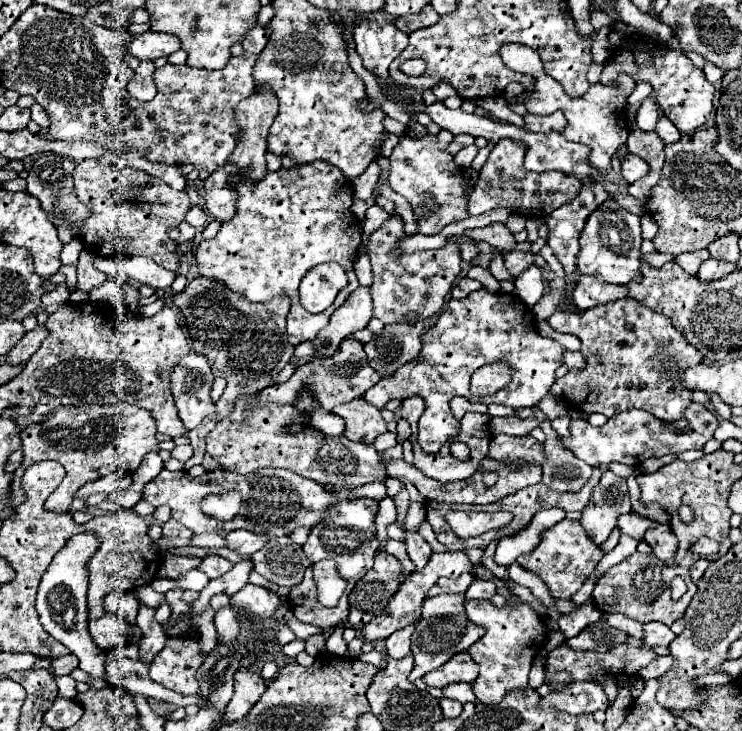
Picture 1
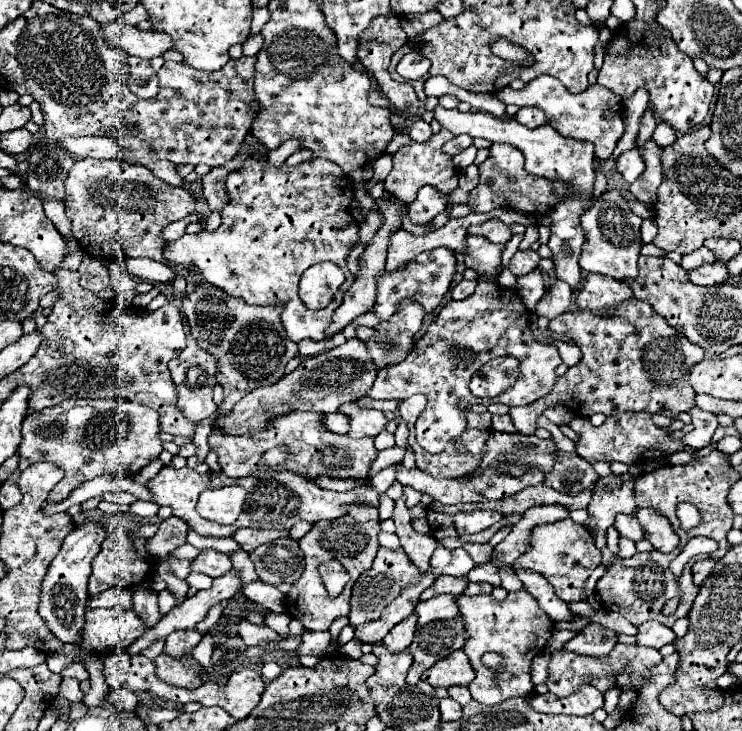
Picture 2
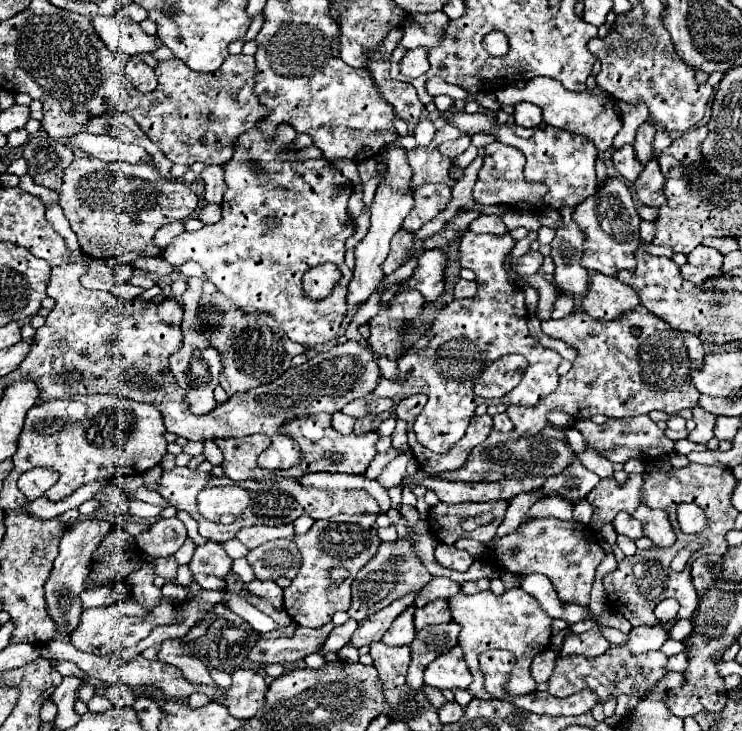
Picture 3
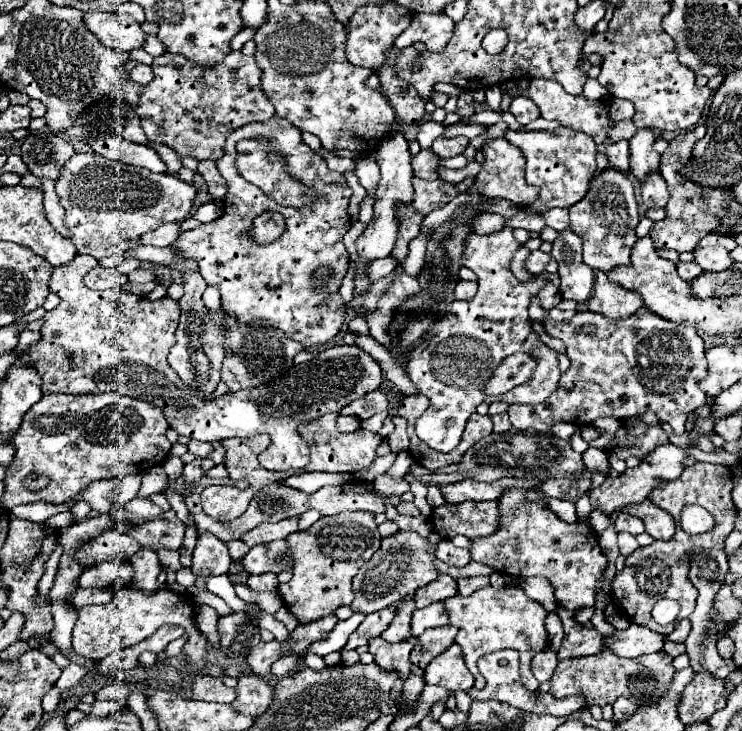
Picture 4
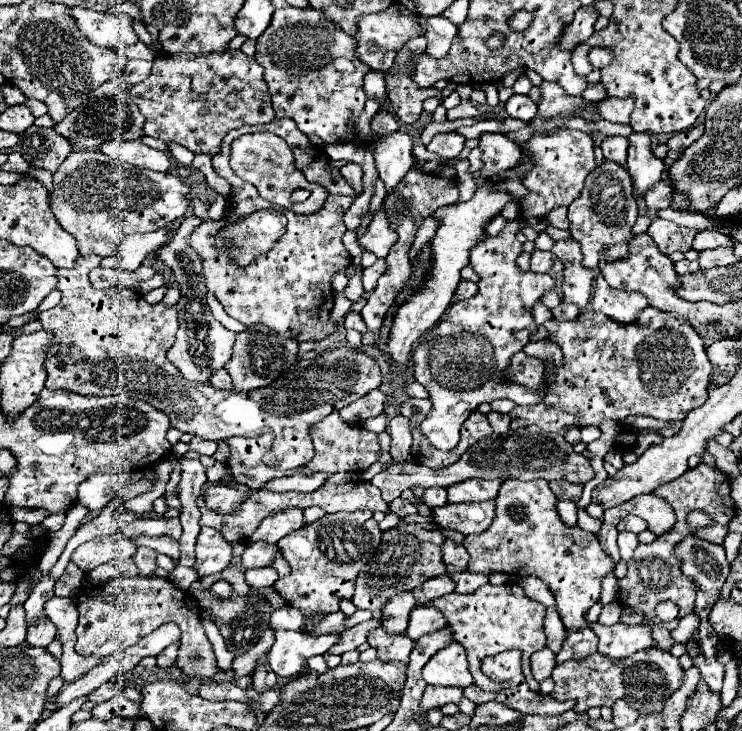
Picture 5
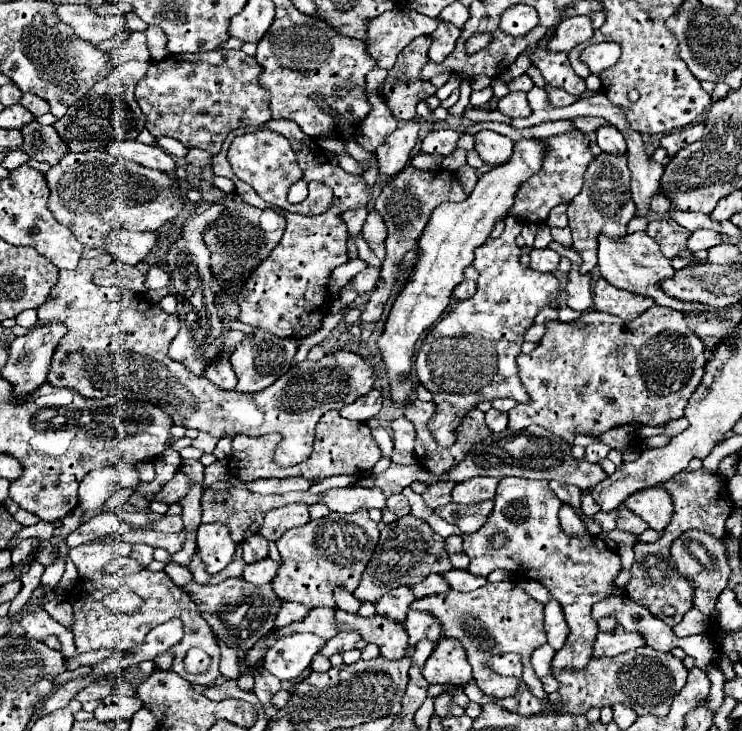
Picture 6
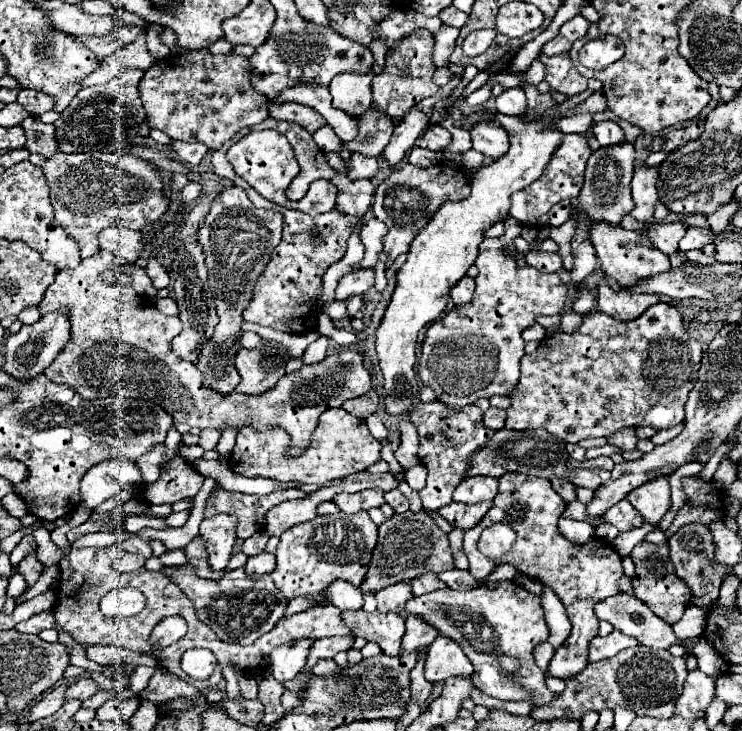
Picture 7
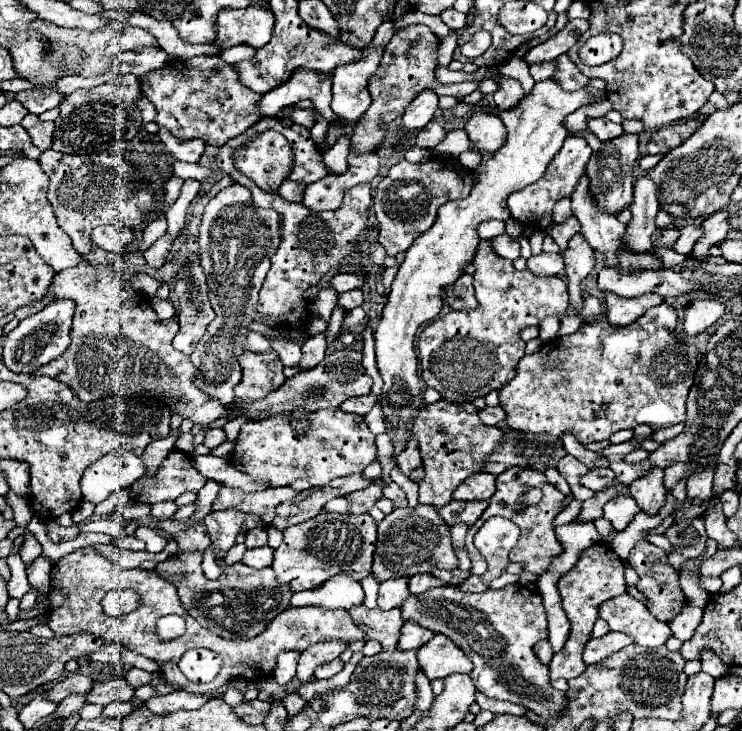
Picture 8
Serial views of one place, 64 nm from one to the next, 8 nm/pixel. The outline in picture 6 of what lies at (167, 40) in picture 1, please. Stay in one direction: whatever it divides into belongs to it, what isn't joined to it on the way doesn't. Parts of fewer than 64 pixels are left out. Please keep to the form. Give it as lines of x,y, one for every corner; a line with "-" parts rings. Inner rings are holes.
56,4
56,16
60,22
70,26
76,32
76,36
92,44
128,32
124,16
98,16
90,12
88,6

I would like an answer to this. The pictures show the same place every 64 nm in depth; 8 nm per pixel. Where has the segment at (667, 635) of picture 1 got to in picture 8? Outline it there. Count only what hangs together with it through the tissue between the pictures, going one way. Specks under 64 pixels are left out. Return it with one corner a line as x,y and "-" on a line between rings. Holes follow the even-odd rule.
608,632
602,638
592,638
584,646
584,662
596,664
604,656
608,656
608,654
612,654
612,652
616,652
616,650
628,646
628,644
632,644
632,638
624,636
622,632

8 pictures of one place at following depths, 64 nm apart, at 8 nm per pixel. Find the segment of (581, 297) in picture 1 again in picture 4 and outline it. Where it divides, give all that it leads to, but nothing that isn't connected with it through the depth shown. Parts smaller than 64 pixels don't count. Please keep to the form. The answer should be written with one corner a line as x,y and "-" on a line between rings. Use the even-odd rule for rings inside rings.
596,272
594,292
586,306
588,310
600,312
612,320
628,320
636,310
644,306
644,298
638,292
630,292
618,284
608,282
604,272

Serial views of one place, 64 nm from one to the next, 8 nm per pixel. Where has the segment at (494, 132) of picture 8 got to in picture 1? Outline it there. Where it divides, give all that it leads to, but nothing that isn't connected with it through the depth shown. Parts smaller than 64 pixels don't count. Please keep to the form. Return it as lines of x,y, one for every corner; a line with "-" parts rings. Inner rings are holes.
500,140
490,152
486,164
480,170
478,184
468,196
468,212
484,214
492,208
508,208
526,218
546,218
554,208
572,200
580,192
582,184
572,176
560,176
560,172
526,172
524,170
524,148
514,140

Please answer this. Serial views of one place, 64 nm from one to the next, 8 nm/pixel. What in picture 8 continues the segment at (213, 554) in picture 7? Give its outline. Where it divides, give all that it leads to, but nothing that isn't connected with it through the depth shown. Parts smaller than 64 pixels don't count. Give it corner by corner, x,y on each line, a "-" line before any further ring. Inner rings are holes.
236,508
216,510
204,518
204,524
212,538
214,550
220,550
220,556
224,558
228,548
236,542
236,536
240,534
240,530
244,526
244,512
240,512

